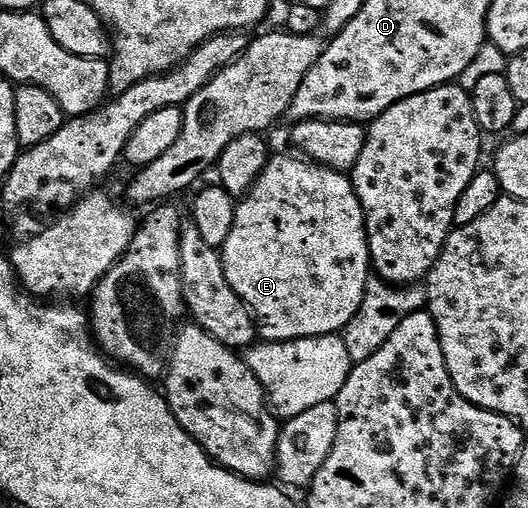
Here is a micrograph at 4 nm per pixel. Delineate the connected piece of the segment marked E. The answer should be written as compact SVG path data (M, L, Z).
M274 154L270 158L259 181L255 181L249 194L238 202L231 237L227 237L224 247L220 248L231 289L239 293L252 311L258 336L271 343L320 339L343 332L355 317L363 301L365 283L371 276L365 214L352 178L293 155Z

